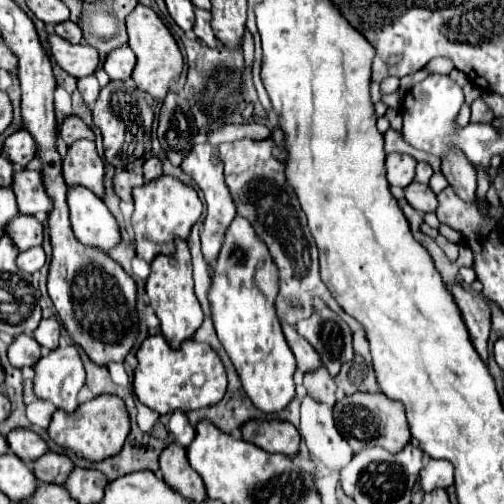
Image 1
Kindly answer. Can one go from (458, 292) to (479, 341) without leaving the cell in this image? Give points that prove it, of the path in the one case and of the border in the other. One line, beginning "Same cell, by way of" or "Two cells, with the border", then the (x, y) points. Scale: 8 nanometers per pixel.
Same cell, by way of (484, 326)

